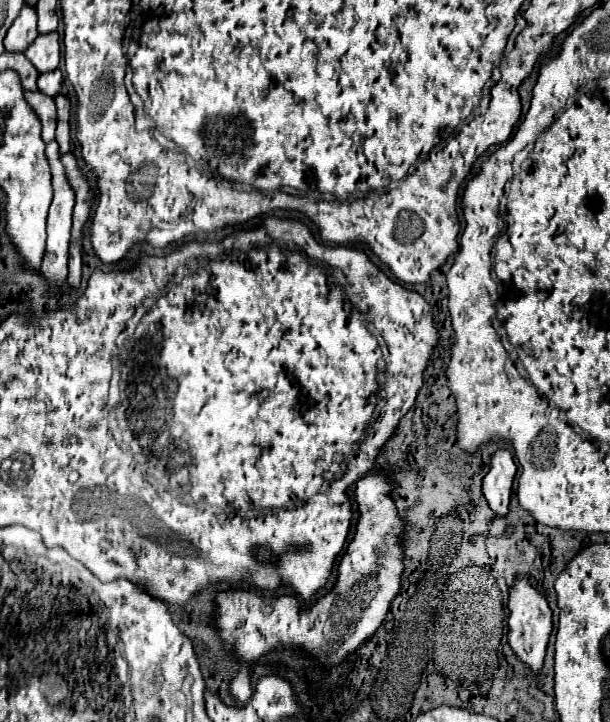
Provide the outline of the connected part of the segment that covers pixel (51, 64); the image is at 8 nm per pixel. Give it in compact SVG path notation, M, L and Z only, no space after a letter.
M41 34L33 44L27 46L25 56L41 74L55 70L59 66L59 34Z

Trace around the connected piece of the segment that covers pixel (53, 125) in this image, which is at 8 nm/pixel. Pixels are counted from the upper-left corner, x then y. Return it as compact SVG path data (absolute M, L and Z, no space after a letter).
M39 90L25 92L25 98L41 118L45 142L51 142L55 138L55 130L57 130L57 106L55 106L55 100L49 98L47 94L41 94Z

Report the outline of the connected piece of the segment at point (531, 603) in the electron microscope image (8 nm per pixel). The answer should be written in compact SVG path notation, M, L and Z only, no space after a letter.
M517 574L511 590L509 590L509 618L508 624L508 643L513 652L519 656L519 660L523 660L533 672L539 672L543 666L543 658L545 658L545 648L547 648L547 640L551 634L551 610L547 606L545 596L535 590L529 582L527 574Z

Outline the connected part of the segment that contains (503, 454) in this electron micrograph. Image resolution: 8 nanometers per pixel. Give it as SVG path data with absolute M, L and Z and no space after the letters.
M499 448L491 456L491 470L483 478L483 494L491 510L499 516L507 514L515 474L517 474L517 466L513 454L507 448Z

